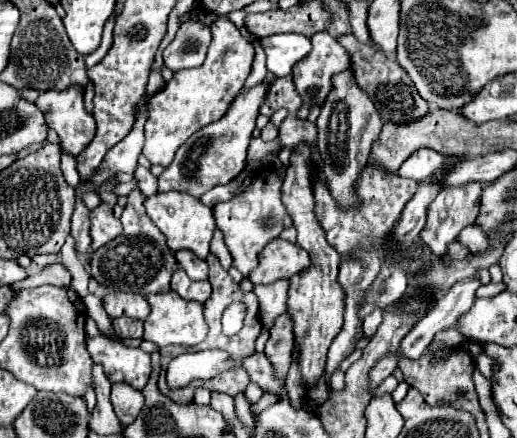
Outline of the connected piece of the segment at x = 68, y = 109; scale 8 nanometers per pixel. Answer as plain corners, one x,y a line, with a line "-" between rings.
72,86
64,92
48,90
34,102
50,128
58,132
60,146
70,156
80,156
80,152
90,144
96,132
94,118
84,110
84,92

